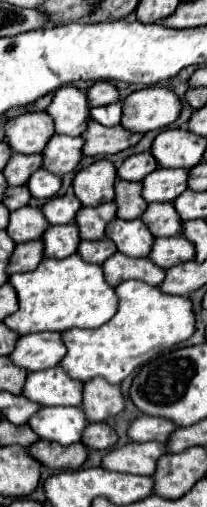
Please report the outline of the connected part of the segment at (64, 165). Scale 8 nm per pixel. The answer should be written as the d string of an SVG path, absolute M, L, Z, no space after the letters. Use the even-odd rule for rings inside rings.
M54 135L48 141L46 149L42 151L42 155L44 155L42 167L62 177L78 167L80 159L82 159L82 147L84 147L82 137Z

